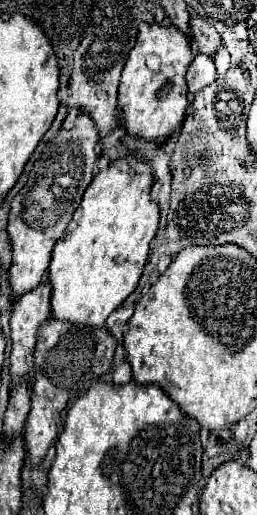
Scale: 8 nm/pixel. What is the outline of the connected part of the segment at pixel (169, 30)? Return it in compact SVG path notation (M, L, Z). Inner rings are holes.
M157 23L139 27L137 43L127 57L119 83L119 115L129 135L161 143L179 133L189 105L185 71L193 59L189 41L179 29Z

